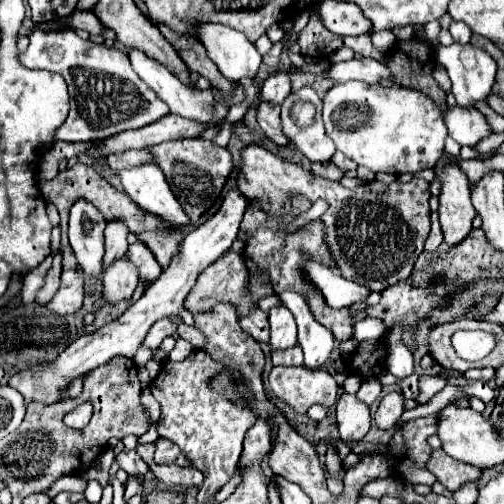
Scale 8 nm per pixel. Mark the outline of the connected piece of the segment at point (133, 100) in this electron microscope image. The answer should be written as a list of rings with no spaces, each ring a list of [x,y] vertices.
[[[73,30],[65,32],[29,32],[29,48],[19,54],[25,68],[49,70],[61,74],[69,86],[71,112],[55,138],[65,142],[105,140],[117,132],[137,130],[169,114],[169,106],[133,72],[125,50],[107,48],[91,40],[81,40]]]

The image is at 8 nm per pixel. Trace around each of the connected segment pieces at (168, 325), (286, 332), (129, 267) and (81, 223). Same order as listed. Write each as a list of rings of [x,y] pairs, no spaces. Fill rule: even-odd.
[[[167,318],[157,320],[157,322],[153,324],[153,328],[147,332],[143,346],[147,346],[147,348],[153,348],[153,350],[155,350],[155,348],[161,344],[161,340],[163,340],[165,336],[171,336],[173,332],[175,332],[173,322],[169,322]]]
[[[283,304],[269,310],[269,324],[271,324],[269,336],[271,350],[285,350],[297,344],[297,324],[293,320],[293,314]]]
[[[125,258],[115,260],[103,276],[103,300],[107,306],[115,306],[121,300],[129,300],[139,284],[137,268]]]
[[[77,200],[69,216],[69,242],[75,258],[87,276],[97,278],[103,258],[103,230],[107,220],[89,204],[89,200]]]

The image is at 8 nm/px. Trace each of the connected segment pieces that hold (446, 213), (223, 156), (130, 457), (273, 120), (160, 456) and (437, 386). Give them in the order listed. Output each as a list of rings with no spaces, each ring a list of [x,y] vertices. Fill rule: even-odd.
[[[447,154],[441,156],[437,166],[433,168],[437,174],[437,180],[443,184],[439,194],[439,222],[445,236],[447,246],[457,246],[461,240],[469,236],[473,230],[471,222],[477,216],[473,204],[471,204],[471,190],[465,174],[451,164],[453,158]]]
[[[191,138],[191,140],[173,140],[165,144],[157,144],[153,148],[145,148],[147,152],[153,152],[157,156],[157,166],[163,170],[167,184],[171,186],[171,192],[177,196],[179,204],[183,206],[185,214],[191,218],[191,222],[197,222],[203,212],[211,208],[215,198],[221,194],[221,188],[233,170],[231,154],[227,148],[219,148],[211,140],[203,138]]]
[[[119,452],[115,462],[127,474],[147,474],[147,470],[149,470],[149,466],[143,462],[143,458],[137,452]]]
[[[261,102],[261,106],[257,108],[257,124],[261,126],[263,134],[273,142],[273,144],[279,144],[279,146],[287,146],[287,138],[283,136],[281,132],[281,122],[279,122],[279,106],[275,104],[267,104],[267,102]]]
[[[159,438],[157,440],[157,450],[155,450],[155,462],[157,464],[177,464],[177,466],[189,466],[187,458],[181,454],[179,446],[165,440],[165,438]]]
[[[427,376],[427,378],[419,378],[421,394],[417,396],[417,402],[419,402],[419,404],[429,402],[437,392],[443,390],[445,384],[447,384],[447,378],[445,378],[445,376]]]

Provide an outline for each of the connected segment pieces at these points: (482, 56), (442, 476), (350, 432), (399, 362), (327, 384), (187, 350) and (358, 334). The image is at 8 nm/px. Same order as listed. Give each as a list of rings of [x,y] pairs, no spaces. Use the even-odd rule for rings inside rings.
[[[471,44],[437,46],[437,62],[447,68],[451,84],[453,84],[451,92],[455,94],[455,100],[459,106],[473,108],[477,102],[487,102],[487,96],[491,96],[491,92],[493,92],[495,72],[497,72],[497,64],[487,52],[483,52]]]
[[[441,448],[433,450],[429,460],[427,460],[427,470],[433,472],[437,476],[437,482],[441,482],[447,490],[457,490],[463,482],[467,480],[477,480],[481,476],[481,472],[465,462],[453,460],[451,456],[447,456]]]
[[[343,392],[337,402],[337,426],[343,442],[357,442],[369,432],[369,406],[355,396]]]
[[[395,328],[393,332],[387,334],[387,344],[389,344],[389,356],[385,360],[387,370],[395,378],[407,378],[413,372],[413,356],[409,348],[401,342],[401,328]]]
[[[277,366],[269,374],[269,386],[277,400],[291,406],[297,414],[307,414],[313,404],[335,406],[337,402],[337,382],[327,370]]]
[[[179,338],[177,344],[175,344],[175,348],[173,348],[171,354],[169,354],[169,360],[173,360],[173,362],[181,362],[181,360],[185,360],[191,352],[193,352],[193,346],[191,346],[187,340]]]
[[[363,318],[355,322],[355,338],[357,340],[379,340],[385,336],[385,326],[377,324],[377,318]]]

